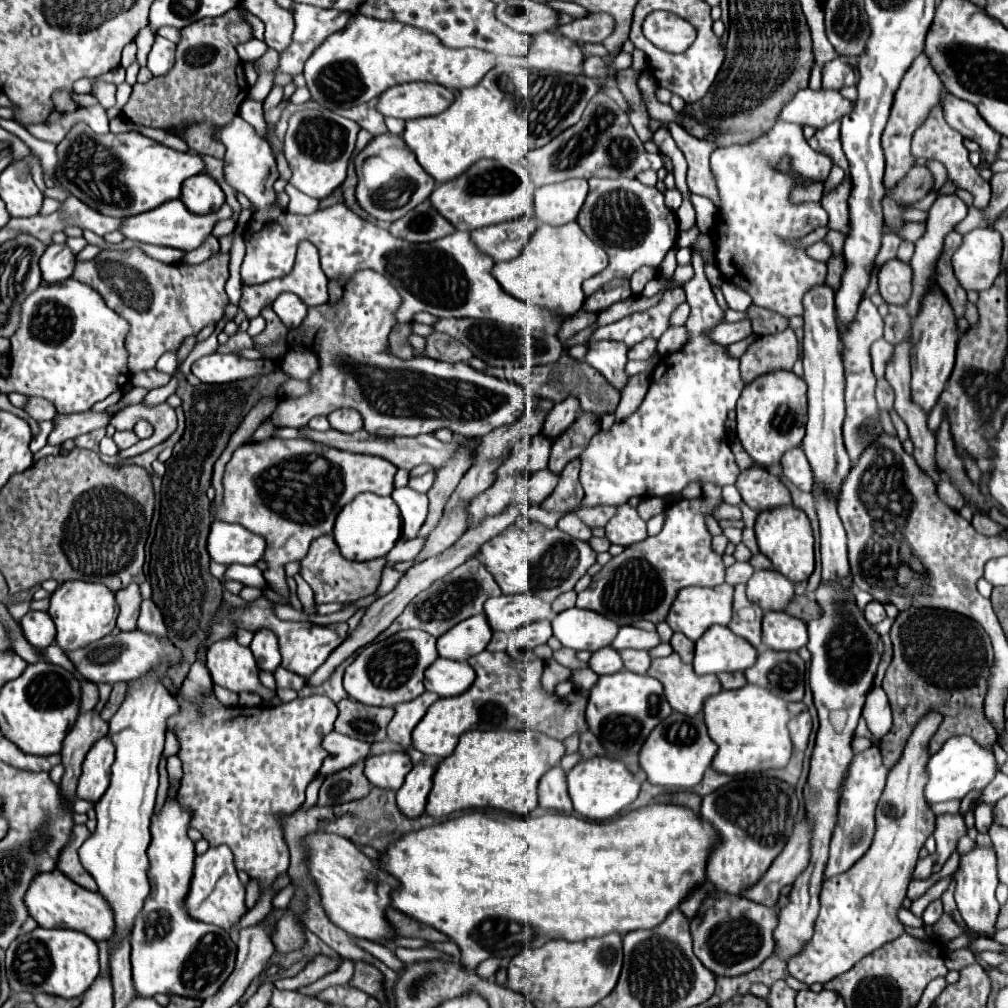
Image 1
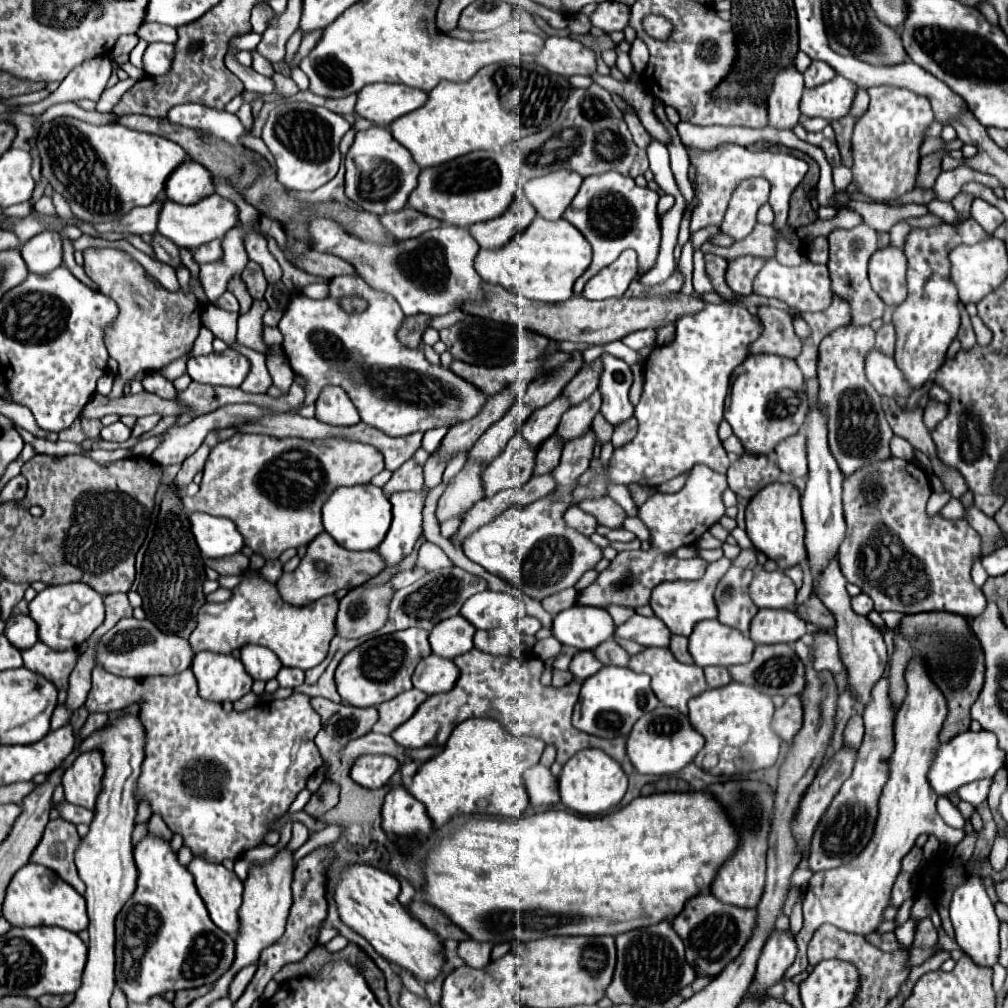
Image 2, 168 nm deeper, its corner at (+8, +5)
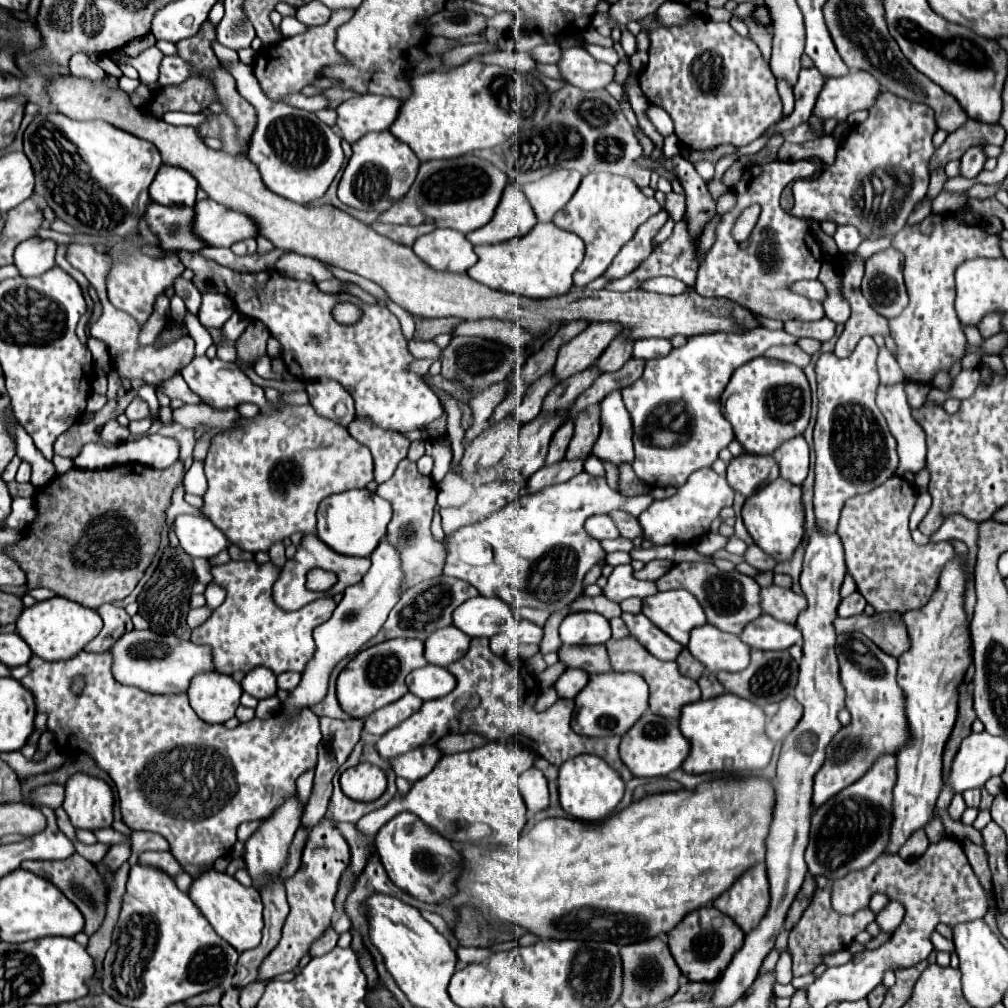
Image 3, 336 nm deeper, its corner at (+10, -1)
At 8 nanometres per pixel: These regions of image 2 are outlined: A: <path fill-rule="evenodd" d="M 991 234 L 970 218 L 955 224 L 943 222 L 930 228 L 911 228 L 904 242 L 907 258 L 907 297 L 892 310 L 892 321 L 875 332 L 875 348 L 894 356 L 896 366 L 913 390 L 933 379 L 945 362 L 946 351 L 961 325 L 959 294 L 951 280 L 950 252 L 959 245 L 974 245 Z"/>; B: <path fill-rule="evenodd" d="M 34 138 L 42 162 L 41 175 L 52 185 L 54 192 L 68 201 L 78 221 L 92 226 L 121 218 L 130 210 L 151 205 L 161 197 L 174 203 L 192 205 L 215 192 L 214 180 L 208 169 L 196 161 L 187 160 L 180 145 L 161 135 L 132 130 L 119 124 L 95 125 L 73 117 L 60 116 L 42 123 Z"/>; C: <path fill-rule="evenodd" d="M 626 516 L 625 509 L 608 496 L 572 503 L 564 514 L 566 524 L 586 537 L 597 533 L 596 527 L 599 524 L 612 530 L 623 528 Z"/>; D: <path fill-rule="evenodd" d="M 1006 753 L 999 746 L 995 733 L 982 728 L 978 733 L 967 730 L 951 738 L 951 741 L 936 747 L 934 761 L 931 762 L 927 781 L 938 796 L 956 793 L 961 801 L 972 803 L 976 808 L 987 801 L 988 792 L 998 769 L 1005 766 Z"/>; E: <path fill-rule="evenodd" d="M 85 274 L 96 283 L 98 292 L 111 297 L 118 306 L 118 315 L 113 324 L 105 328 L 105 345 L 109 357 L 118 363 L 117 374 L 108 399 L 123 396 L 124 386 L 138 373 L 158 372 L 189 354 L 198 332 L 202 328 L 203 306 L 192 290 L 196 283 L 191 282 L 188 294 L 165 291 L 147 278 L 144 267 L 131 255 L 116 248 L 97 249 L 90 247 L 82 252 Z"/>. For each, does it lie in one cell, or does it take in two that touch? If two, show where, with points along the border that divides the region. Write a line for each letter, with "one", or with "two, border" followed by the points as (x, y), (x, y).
A: two, border (891, 322), (895, 332), (893, 355)
B: two, border (186, 160), (165, 179), (161, 192), (162, 196)
C: two, border (577, 503), (585, 512), (592, 514), (598, 524)
D: two, border (991, 778), (977, 779), (963, 784), (956, 792)
E: one

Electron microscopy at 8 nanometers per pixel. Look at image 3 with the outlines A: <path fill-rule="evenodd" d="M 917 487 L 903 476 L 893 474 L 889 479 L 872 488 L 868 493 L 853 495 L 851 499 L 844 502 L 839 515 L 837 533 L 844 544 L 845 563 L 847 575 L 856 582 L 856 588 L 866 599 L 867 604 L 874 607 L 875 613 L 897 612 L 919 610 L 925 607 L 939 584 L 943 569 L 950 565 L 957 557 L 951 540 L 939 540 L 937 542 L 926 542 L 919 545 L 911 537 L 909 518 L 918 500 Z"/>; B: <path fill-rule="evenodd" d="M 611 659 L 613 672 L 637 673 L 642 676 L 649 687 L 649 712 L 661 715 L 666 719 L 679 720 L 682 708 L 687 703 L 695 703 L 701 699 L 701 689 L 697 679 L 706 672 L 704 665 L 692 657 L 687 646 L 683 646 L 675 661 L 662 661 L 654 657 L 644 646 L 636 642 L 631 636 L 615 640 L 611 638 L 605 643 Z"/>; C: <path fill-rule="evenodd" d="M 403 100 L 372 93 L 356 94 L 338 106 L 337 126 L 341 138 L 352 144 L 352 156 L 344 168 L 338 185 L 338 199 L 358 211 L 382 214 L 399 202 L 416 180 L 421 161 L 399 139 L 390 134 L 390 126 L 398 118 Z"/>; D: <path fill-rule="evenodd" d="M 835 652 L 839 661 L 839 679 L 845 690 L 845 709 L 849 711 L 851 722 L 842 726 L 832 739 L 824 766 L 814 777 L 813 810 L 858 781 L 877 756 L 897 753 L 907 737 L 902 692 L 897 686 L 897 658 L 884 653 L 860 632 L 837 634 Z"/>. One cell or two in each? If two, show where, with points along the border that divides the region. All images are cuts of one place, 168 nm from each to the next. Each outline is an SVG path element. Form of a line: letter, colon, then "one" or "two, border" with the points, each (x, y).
A: one
B: two, border (675, 661), (678, 670), (682, 674), (696, 680)
C: two, border (388, 130), (368, 132), (351, 143)
D: one

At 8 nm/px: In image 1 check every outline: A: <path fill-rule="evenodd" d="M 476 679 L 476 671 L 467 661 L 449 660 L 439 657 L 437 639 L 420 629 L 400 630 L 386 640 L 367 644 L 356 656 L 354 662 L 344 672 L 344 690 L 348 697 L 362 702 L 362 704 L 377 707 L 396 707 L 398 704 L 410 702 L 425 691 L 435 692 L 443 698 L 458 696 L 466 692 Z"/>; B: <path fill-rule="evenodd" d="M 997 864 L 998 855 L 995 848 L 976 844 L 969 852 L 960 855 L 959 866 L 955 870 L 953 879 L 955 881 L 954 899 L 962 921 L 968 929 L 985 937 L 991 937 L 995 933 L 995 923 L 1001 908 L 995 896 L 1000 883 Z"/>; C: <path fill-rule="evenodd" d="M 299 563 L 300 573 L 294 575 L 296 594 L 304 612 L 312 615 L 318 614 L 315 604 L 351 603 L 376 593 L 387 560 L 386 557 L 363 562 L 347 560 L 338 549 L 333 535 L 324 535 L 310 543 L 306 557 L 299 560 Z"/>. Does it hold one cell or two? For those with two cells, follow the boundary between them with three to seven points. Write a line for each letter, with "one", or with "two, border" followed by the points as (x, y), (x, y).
A: two, border (438, 656), (423, 672), (422, 681), (426, 690)
B: one
C: two, border (300, 573), (299, 575), (313, 591), (313, 600), (316, 603)

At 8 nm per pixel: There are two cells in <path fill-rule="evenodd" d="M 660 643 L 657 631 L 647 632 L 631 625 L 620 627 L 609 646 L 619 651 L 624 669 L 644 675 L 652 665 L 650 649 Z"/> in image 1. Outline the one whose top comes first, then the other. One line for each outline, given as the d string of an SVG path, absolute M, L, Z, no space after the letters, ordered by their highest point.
M631 625L620 627L609 646L617 651L626 649L650 651L651 648L660 643L661 638L659 638L657 631L647 632L644 629Z
M626 649L619 651L622 660L624 661L624 669L630 670L636 674L647 674L648 669L652 665L653 658L649 651L638 649Z

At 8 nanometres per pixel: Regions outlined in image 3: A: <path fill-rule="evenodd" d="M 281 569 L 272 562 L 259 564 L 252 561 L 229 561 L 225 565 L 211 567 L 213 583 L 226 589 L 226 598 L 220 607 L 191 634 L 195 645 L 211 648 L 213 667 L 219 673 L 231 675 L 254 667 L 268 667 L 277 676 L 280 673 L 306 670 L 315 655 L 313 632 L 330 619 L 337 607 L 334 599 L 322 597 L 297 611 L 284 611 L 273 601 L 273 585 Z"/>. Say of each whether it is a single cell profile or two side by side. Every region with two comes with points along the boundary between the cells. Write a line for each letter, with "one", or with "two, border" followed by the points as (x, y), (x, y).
A: one

